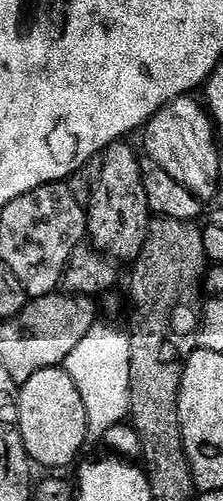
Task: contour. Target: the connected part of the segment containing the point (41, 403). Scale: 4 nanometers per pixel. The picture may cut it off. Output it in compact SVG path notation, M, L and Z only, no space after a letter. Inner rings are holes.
M62 366L52 367L35 373L31 380L20 386L18 395L20 432L30 460L36 466L49 469L61 469L71 464L90 436L87 411L75 381Z

